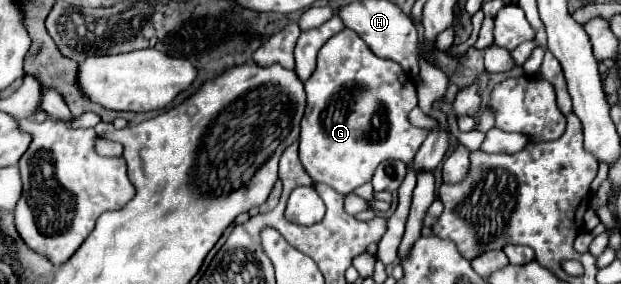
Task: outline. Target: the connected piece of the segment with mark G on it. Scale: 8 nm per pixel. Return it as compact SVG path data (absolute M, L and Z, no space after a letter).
M345 29L321 47L317 69L305 83L305 93L307 107L301 119L299 157L317 183L327 183L341 195L347 195L369 181L379 163L397 159L406 165L407 173L398 189L397 208L377 245L377 259L389 267L397 259L397 247L403 237L411 193L415 189L411 163L427 135L427 131L413 127L407 119L409 111L417 105L415 83L397 63L377 57L353 29Z

